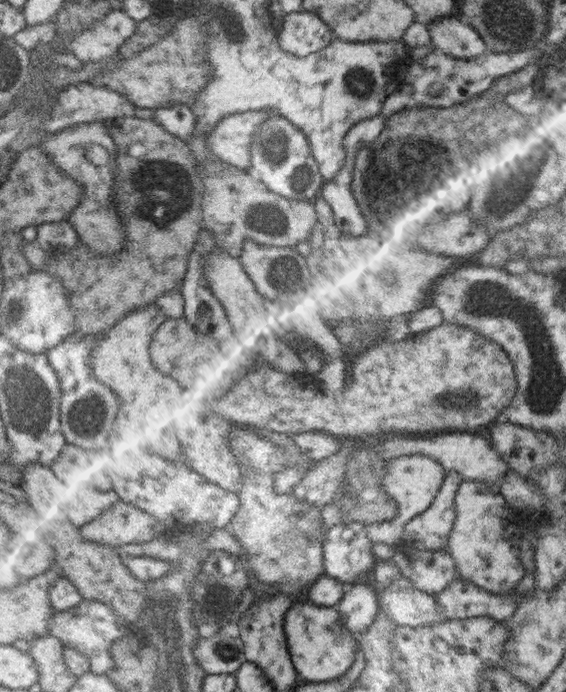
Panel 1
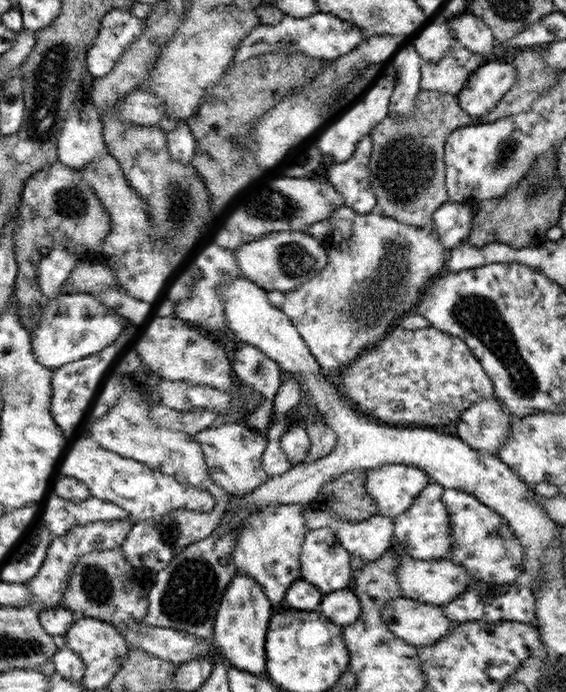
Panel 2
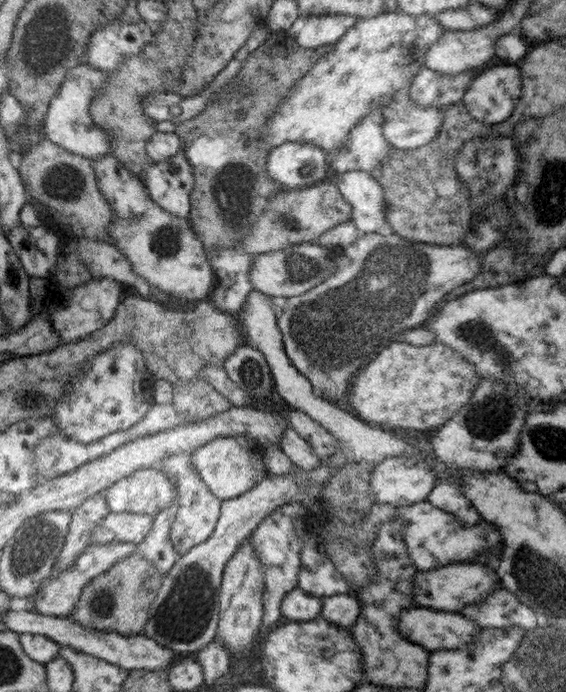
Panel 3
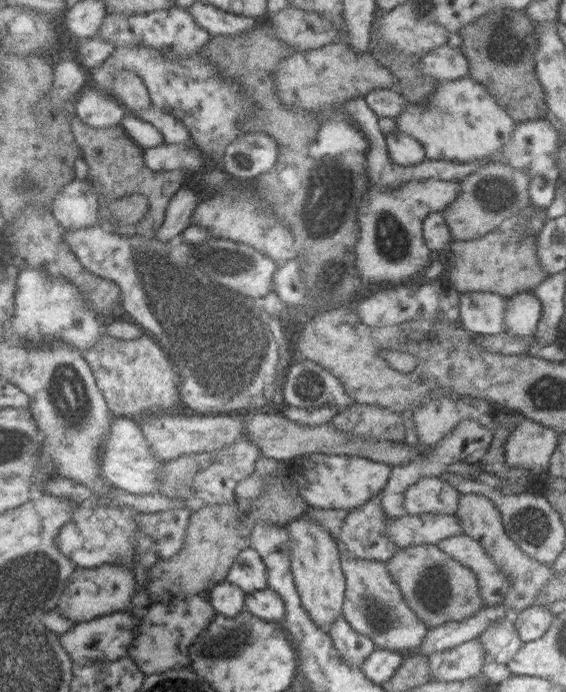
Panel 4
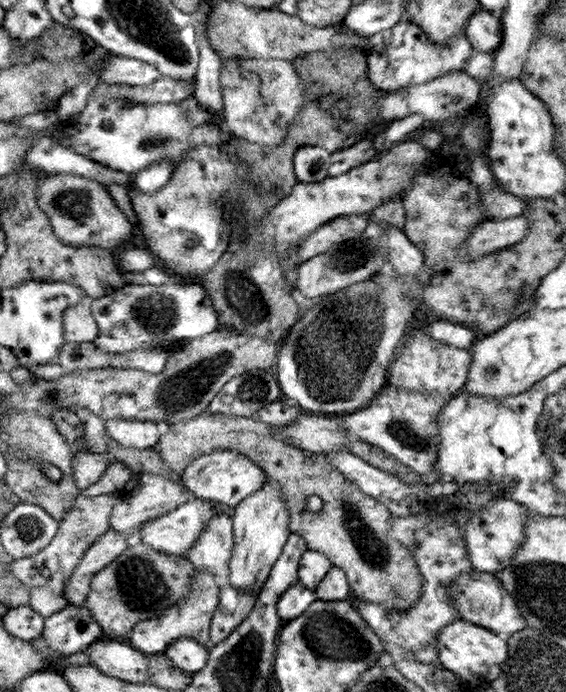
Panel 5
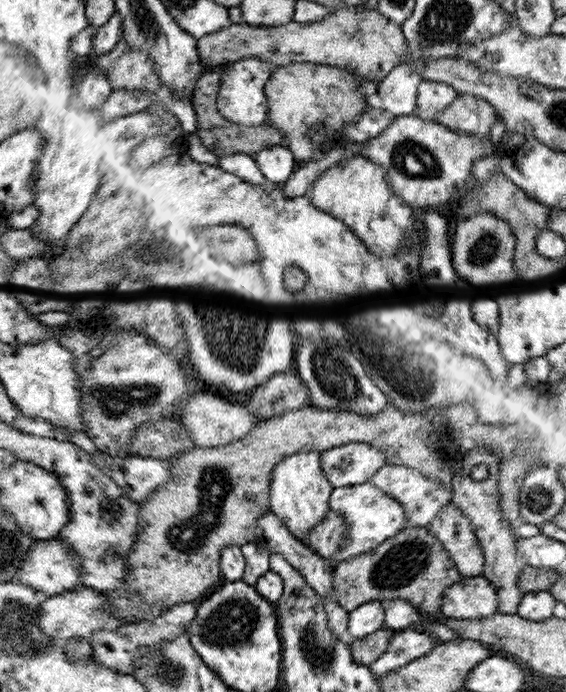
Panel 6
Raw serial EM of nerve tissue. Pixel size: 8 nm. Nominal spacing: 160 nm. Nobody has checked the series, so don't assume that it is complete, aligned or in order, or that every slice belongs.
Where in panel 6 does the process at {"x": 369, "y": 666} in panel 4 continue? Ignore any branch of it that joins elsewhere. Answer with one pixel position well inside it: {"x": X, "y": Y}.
{"x": 364, "y": 618}

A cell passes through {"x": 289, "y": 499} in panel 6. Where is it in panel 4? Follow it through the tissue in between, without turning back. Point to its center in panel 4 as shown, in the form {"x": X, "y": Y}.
{"x": 314, "y": 559}

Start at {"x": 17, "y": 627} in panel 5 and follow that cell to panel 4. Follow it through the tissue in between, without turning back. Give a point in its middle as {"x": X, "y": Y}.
{"x": 532, "y": 623}

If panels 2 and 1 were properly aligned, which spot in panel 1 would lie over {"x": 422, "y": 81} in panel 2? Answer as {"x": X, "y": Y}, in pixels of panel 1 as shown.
{"x": 415, "y": 95}

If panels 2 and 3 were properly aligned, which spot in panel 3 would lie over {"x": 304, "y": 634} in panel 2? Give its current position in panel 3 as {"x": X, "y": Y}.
{"x": 307, "y": 644}

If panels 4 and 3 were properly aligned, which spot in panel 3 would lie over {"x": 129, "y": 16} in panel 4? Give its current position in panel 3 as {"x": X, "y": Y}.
{"x": 444, "y": 4}

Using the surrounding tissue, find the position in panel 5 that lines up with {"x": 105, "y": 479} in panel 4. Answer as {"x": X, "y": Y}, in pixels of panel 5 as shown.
{"x": 457, "y": 475}

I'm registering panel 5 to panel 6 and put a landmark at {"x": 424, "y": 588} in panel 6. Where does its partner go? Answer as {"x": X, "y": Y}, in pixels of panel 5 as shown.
{"x": 120, "y": 610}

